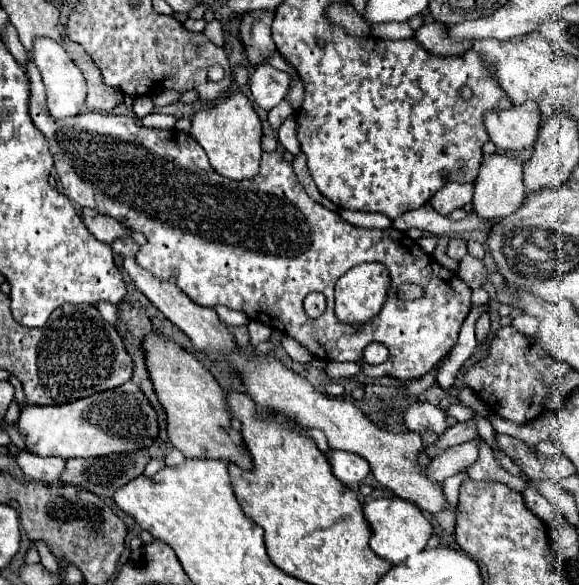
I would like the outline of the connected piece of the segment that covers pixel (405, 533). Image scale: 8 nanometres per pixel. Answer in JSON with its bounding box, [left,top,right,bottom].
[364,498,432,564]

